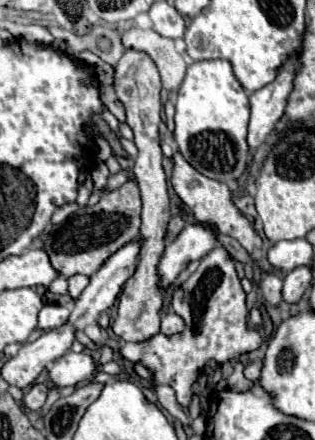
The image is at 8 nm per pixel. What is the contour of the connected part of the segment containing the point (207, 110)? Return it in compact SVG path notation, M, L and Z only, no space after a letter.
M197 61L187 67L175 101L173 137L179 145L179 153L191 167L215 181L231 183L239 179L247 171L247 121L249 99L227 61Z

